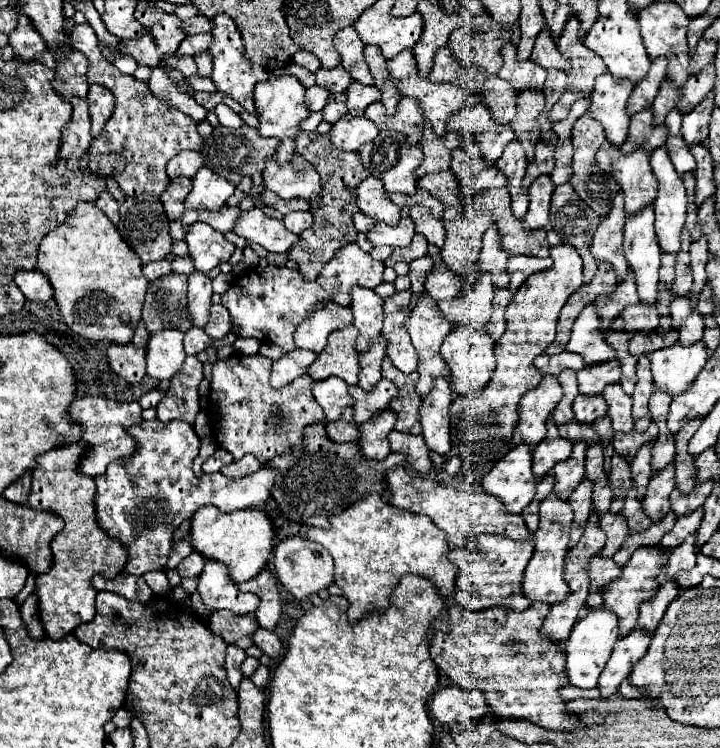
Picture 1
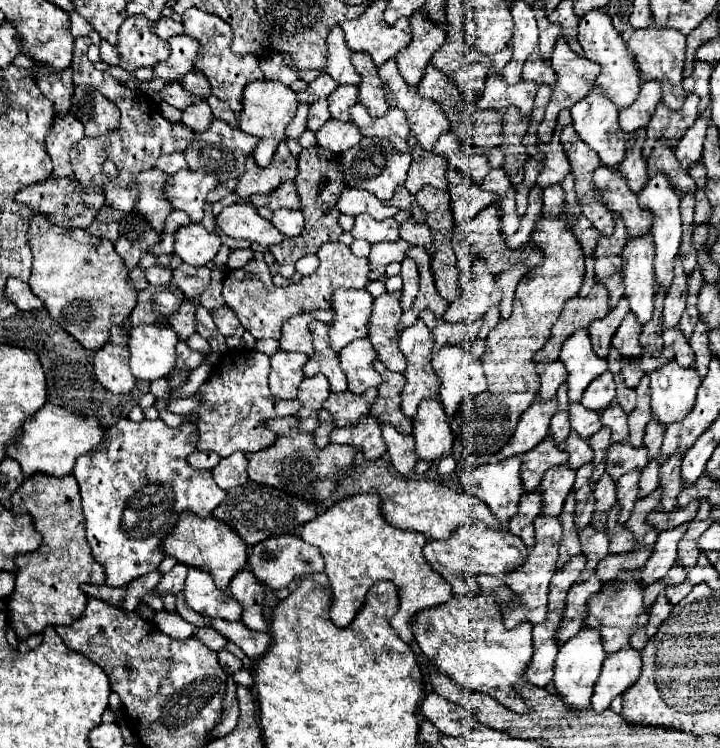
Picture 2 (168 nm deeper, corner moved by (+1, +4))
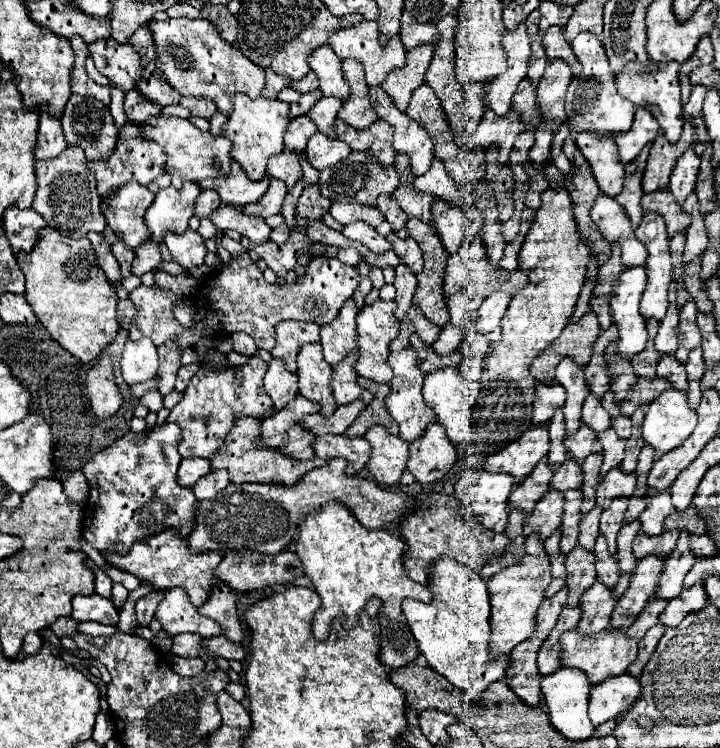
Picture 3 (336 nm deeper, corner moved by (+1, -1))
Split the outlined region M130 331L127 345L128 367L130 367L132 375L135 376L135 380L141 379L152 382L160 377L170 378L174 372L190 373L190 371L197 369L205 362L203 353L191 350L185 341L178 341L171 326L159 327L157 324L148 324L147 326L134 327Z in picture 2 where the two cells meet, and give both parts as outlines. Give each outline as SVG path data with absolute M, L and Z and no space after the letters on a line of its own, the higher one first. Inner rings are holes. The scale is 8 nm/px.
M171 326L134 327L128 334L128 367L135 380L152 382L172 372L178 343Z
M178 341L174 369L166 376L170 378L174 372L190 373L204 364L204 354L193 351L185 341Z

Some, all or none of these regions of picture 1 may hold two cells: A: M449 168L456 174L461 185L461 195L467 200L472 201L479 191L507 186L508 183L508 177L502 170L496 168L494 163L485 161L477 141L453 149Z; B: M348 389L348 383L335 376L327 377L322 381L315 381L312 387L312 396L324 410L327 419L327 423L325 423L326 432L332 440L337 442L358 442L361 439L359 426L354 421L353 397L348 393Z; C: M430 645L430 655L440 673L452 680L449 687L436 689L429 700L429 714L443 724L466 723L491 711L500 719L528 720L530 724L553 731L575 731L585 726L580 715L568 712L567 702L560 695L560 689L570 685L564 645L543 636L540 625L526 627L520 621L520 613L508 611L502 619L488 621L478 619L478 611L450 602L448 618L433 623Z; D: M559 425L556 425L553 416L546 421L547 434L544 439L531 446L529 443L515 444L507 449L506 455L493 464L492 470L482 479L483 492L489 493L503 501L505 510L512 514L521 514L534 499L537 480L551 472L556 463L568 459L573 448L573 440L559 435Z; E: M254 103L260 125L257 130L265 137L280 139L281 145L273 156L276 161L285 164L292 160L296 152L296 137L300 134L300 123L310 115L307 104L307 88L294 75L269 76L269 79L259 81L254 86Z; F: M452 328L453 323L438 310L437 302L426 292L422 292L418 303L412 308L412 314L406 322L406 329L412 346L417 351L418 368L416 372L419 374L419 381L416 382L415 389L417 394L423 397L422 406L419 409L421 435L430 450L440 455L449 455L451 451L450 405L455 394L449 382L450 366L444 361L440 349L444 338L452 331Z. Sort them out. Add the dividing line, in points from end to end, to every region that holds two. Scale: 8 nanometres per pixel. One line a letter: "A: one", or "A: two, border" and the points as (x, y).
A: one
B: two, border (352, 406), (347, 406), (338, 418), (327, 422)
C: two, border (452, 683), (468, 689), (481, 690), (484, 693), (485, 702), (491, 710)
D: two, border (533, 446), (532, 471), (537, 479)
E: one
F: two, border (448, 378), (437, 377), (424, 397)

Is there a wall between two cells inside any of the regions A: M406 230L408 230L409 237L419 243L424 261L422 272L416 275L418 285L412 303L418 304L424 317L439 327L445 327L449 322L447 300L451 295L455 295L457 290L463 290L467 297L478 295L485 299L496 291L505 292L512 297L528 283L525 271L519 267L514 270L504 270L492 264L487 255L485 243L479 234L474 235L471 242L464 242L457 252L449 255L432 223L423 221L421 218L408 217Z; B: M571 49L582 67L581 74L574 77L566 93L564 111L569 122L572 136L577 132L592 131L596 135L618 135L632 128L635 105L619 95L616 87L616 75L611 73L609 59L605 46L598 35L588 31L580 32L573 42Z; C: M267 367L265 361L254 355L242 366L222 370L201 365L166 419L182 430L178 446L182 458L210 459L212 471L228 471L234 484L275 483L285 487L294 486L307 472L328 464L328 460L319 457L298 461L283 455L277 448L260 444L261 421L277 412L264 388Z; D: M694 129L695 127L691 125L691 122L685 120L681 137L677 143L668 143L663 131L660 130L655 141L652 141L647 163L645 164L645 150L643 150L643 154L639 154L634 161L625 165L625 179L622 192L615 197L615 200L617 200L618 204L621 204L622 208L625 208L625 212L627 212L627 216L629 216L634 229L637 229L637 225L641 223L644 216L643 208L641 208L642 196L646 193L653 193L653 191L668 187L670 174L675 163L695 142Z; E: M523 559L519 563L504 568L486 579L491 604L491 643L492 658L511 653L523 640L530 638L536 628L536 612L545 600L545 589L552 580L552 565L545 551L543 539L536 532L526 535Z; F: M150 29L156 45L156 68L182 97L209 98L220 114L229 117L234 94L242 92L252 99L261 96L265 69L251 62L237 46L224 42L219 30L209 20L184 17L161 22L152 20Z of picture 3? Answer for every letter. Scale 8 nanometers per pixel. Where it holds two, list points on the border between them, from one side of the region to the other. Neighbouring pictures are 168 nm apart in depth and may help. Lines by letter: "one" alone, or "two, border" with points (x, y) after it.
A: two, border (449, 255), (446, 258), (442, 283), (443, 293), (447, 297)
B: one
C: two, border (262, 420), (240, 414), (229, 429), (220, 448), (209, 458)
D: two, border (646, 164), (641, 181), (644, 193)
E: one
F: one

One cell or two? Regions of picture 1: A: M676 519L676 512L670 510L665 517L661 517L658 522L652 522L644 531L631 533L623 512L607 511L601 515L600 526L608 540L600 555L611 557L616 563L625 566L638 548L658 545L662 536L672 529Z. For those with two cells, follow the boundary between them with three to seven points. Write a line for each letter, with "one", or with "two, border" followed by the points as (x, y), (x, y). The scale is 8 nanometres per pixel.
A: two, border (631, 533), (623, 541), (613, 557)

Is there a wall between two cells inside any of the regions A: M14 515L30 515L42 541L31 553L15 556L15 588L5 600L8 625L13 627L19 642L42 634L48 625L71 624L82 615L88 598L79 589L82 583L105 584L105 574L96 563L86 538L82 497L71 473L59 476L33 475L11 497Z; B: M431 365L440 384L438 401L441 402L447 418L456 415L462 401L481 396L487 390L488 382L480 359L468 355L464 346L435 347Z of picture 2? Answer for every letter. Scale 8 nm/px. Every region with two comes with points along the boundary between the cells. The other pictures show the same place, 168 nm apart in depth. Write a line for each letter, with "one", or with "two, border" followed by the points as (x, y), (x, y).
A: one
B: one

